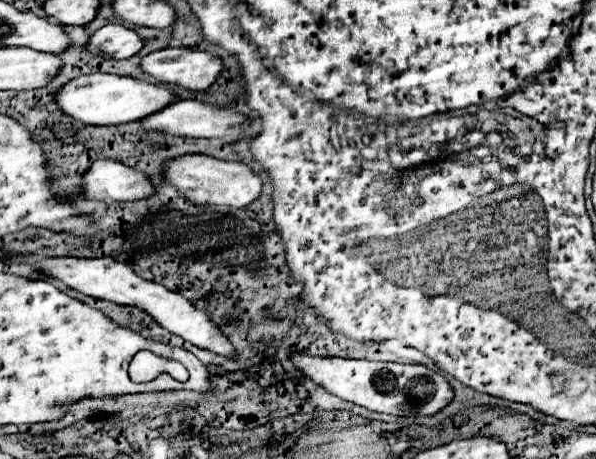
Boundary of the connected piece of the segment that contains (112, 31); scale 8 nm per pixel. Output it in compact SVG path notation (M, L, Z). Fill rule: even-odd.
M108 24L90 36L84 50L100 54L102 58L130 58L142 48L142 44L142 38L134 30L120 24Z

